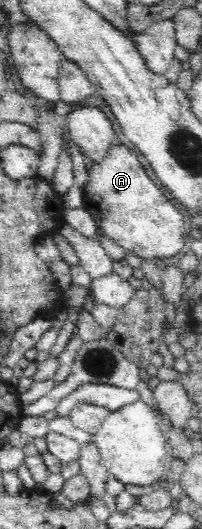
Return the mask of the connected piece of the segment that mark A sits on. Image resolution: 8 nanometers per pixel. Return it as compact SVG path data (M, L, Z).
M114 142L108 153L100 162L89 162L86 166L88 177L84 193L84 208L92 215L96 223L97 238L100 235L108 237L116 245L124 248L126 252L138 256L142 260L149 258L168 259L178 254L182 254L184 248L184 218L176 209L174 201L168 200L160 188L148 177L146 170L140 163L140 158L136 156L136 150L129 146Z

